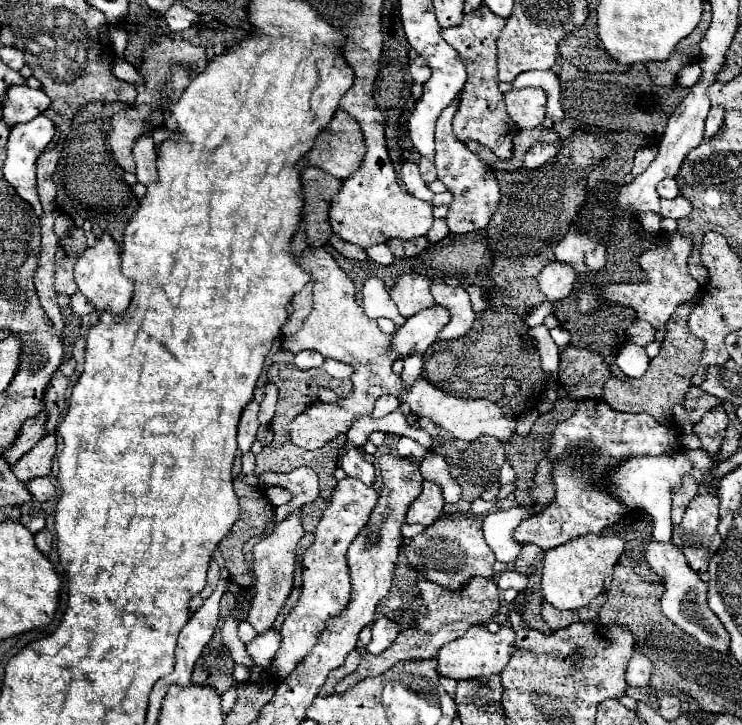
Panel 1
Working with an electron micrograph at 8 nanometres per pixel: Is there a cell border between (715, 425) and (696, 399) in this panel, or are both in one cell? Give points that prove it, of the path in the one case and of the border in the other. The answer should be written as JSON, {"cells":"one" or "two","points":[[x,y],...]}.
{"cells":"two","points":[[693,424],[698,423],[701,420],[701,417],[703,417],[703,415],[706,412],[710,412],[711,409],[718,408],[718,406],[723,405]]}

